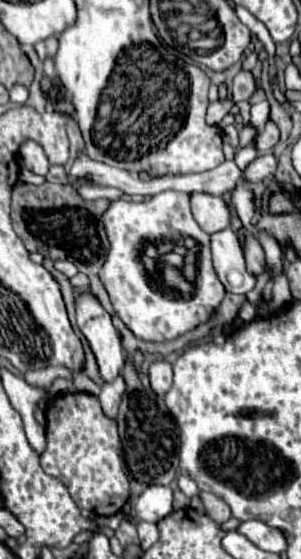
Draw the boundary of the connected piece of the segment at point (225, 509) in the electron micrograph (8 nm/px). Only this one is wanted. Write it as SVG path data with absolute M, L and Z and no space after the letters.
M199 492L199 498L203 500L203 506L205 506L207 516L211 520L215 520L217 524L221 524L221 522L225 522L225 520L231 518L229 506L221 498L217 498L215 494L211 494L211 492Z

